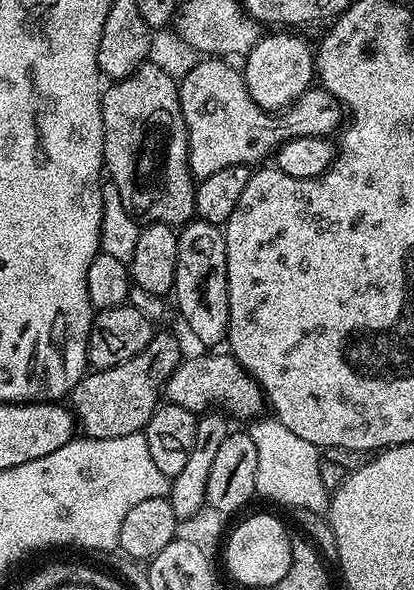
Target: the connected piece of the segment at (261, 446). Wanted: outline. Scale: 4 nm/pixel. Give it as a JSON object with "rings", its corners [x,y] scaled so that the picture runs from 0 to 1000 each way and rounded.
{"rings":[[[662,707],[614,712],[594,725],[594,734],[611,741],[611,756],[621,761],[616,839],[655,853],[705,853],[705,861],[746,863],[746,869],[787,875],[795,866],[795,824],[780,814],[783,786],[775,783],[773,759],[688,727],[688,720]]]}

